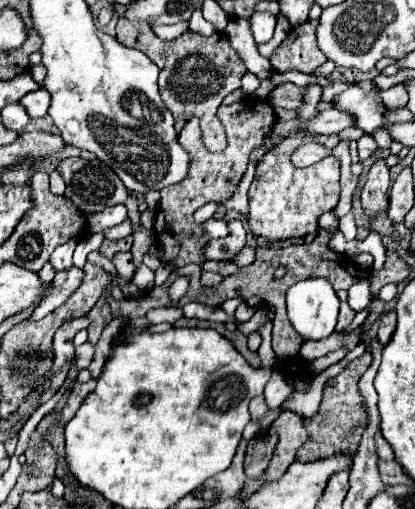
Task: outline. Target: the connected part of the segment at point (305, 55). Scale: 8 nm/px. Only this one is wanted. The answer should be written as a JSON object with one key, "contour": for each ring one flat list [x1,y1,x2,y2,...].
{"contour":[[306,21,298,27,294,27,288,37,278,45,278,49,270,55,270,63,274,71,288,71,298,69,302,73,314,73,322,63,326,63,326,57,318,49,316,43,316,21]]}

